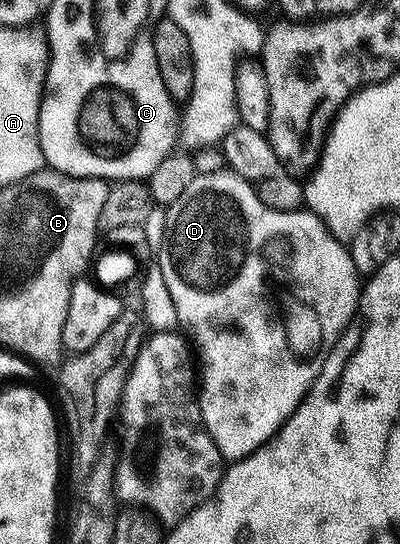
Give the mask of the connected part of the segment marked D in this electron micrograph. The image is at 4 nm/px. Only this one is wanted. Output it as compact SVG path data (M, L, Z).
M229 168L196 174L190 180L190 184L186 185L185 191L168 204L163 212L165 212L164 235L160 238L160 248L158 244L158 254L160 250L158 263L169 289L170 300L174 302L174 308L177 309L177 323L188 329L187 337L198 355L200 415L204 427L208 429L208 434L225 460L245 458L253 454L264 442L269 442L279 432L283 422L295 412L298 404L307 396L308 389L322 372L328 353L332 351L340 335L359 311L362 278L356 272L351 249L325 228L324 221L317 214L304 208L290 212L274 212L274 208L266 208L266 204L258 200L255 185Z

